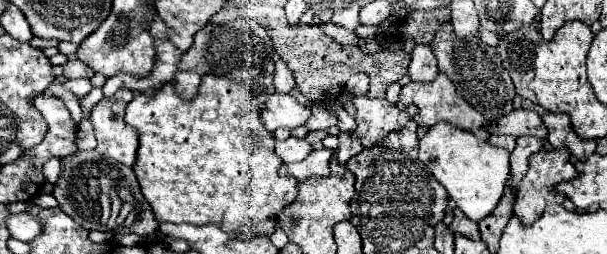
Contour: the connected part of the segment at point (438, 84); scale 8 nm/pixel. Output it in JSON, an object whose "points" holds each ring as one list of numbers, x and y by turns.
{"points":[[438,74,438,78,432,84,408,84,408,86,404,86,400,92,397,106,403,110,410,104,414,104,418,108,414,122,422,128,432,128,438,122,450,122,456,128,464,128,466,132,472,132,480,140,486,140,490,136,486,130,488,120,480,112,476,112,462,96,456,94,454,84,446,78,446,74]]}

